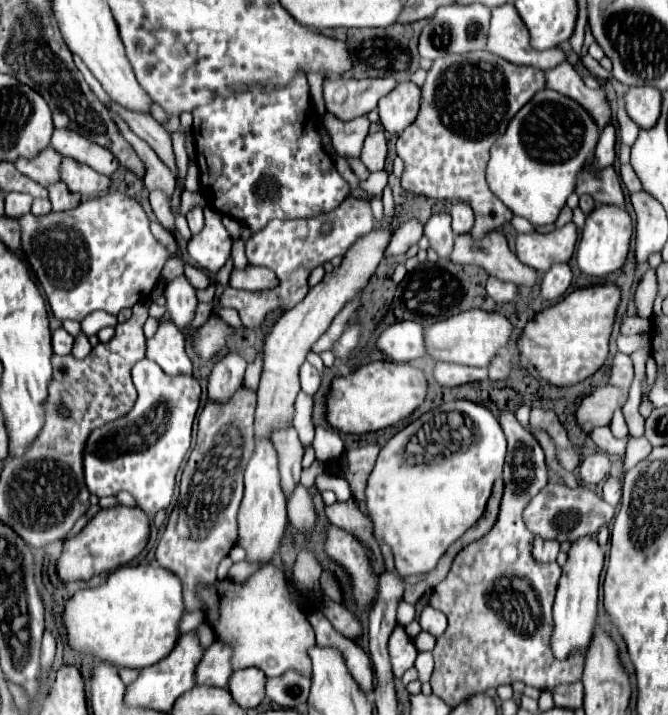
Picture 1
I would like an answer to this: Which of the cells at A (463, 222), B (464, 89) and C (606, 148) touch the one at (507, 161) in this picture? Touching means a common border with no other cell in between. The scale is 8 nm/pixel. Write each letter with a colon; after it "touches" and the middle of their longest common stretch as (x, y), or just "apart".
A: apart
B: touches (493, 145)
C: touches (597, 142)

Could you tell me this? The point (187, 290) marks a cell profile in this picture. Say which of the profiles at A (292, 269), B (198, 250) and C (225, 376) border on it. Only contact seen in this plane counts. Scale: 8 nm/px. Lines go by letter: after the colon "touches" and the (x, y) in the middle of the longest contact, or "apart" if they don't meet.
A: apart
B: apart
C: apart

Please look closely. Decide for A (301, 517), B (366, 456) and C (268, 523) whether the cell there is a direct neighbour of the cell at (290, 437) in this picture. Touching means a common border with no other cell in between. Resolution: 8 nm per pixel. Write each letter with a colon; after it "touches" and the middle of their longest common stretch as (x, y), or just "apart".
A: touches (292, 492)
B: apart
C: touches (278, 470)

